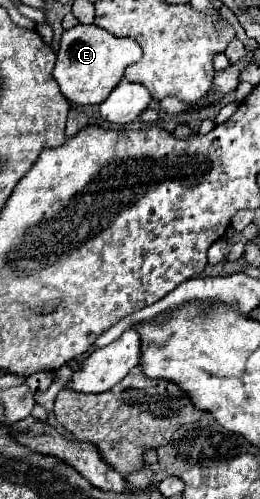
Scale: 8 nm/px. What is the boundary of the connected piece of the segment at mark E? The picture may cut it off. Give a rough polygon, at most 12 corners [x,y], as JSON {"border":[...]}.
{"border":[[95,24],[61,36],[53,78],[101,104],[141,46]]}

